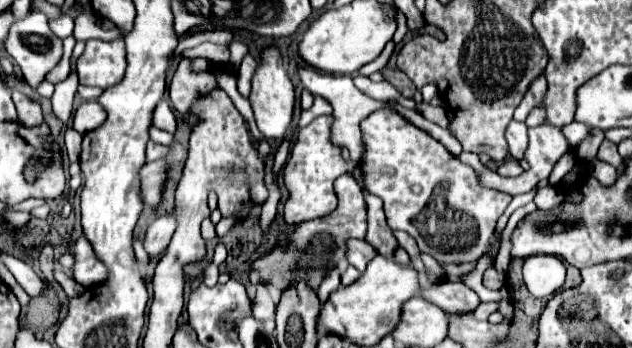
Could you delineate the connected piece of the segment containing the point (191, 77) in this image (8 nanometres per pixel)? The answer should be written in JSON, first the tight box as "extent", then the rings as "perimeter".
{"extent":[170,59,224,113],"perimeter":[[[182,59],[170,83],[172,107],[178,109],[180,113],[190,113],[190,105],[196,101],[196,95],[214,89],[216,87],[214,73],[222,69],[224,67],[212,67],[208,73],[196,75],[190,71],[190,59]]]}

